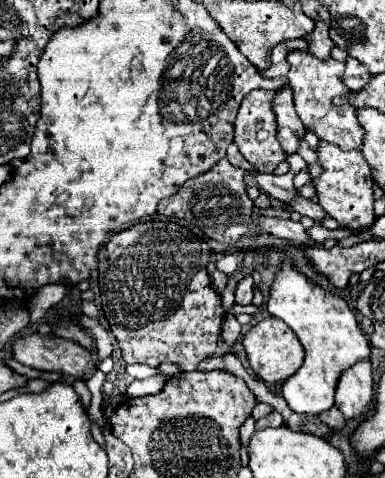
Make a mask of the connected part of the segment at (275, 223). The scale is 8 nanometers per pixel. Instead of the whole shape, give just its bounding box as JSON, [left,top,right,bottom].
[260,216,310,246]

